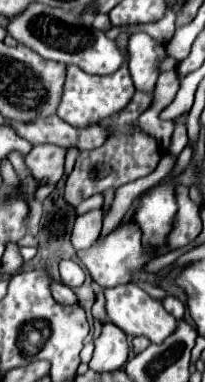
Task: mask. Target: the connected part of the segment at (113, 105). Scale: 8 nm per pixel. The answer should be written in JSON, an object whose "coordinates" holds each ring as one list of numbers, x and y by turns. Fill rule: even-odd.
{"coordinates":[[75,65,67,66,67,79,65,79,65,89,63,89,63,99,57,109,57,115,67,121,69,125,75,127,87,127,97,123,103,117,109,117,111,113,119,111,129,103,135,87,129,75,129,69,119,69,117,73,111,73,109,77,89,77,89,73,80,70]]}

